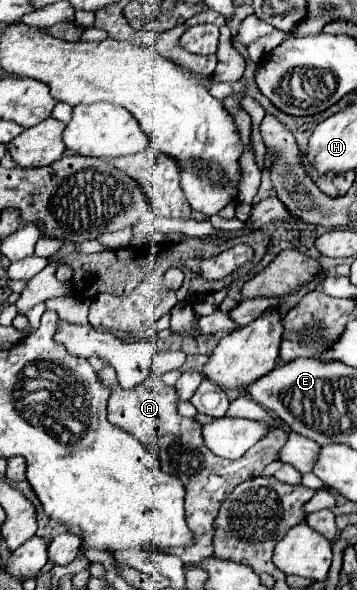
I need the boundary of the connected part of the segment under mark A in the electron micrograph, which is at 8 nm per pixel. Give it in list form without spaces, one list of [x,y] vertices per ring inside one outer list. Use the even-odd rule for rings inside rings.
[[[105,365],[101,371],[97,371],[99,381],[111,389],[111,397],[107,401],[107,417],[113,425],[125,429],[131,433],[137,441],[145,445],[145,449],[157,457],[163,471],[169,475],[175,475],[183,481],[187,499],[185,499],[185,515],[187,525],[195,535],[195,543],[185,549],[171,549],[171,555],[179,555],[185,563],[197,563],[209,555],[213,555],[213,519],[217,517],[217,511],[225,497],[233,491],[235,485],[239,485],[245,479],[259,477],[263,469],[277,461],[277,455],[281,447],[287,443],[287,433],[281,429],[271,429],[267,437],[259,439],[239,461],[221,459],[215,457],[205,445],[203,445],[203,433],[201,423],[189,417],[179,415],[177,411],[177,393],[173,385],[165,385],[159,375],[149,375],[143,383],[139,383],[133,389],[123,389],[117,383],[115,369],[111,365]]]

